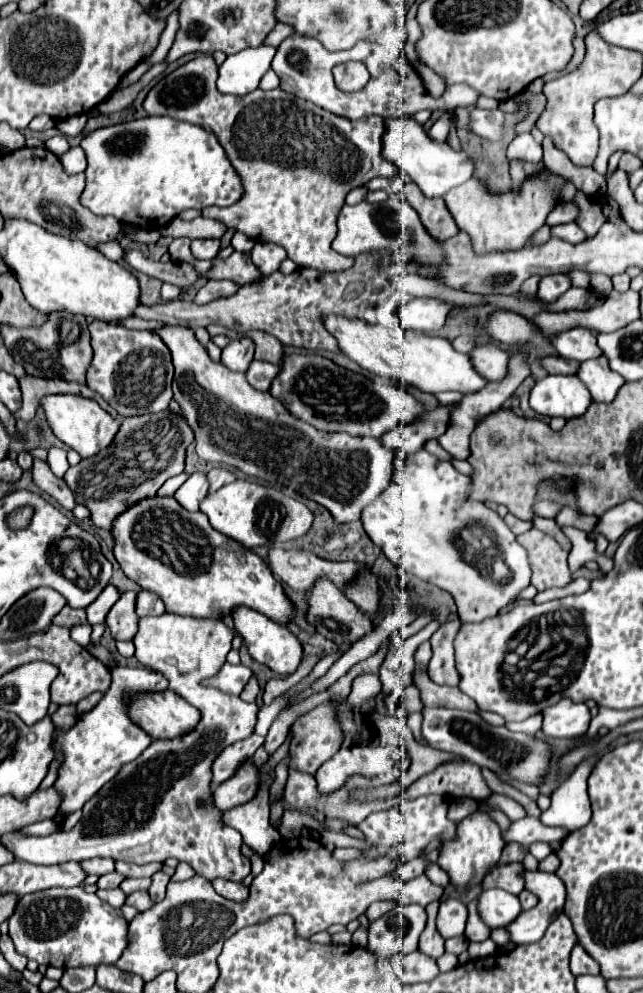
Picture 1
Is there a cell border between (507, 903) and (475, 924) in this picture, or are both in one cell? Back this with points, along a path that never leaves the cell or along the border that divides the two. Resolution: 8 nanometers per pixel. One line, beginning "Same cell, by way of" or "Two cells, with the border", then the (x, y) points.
Two cells, with the border (479, 898), (478, 911), (480, 912), (481, 918), (485, 921), (485, 924), (487, 924), (487, 926), (490, 926), (492, 929)

